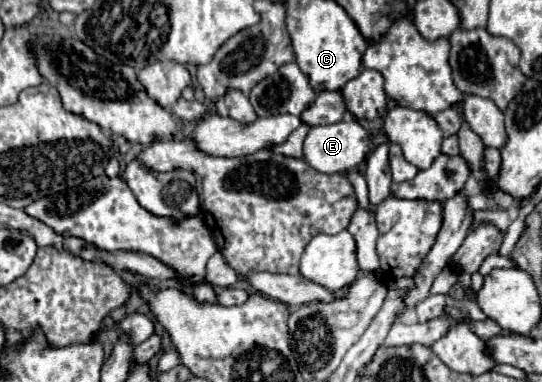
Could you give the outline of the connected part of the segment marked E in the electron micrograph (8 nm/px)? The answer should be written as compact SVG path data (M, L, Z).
M338 121L332 125L316 125L310 127L304 145L304 161L314 167L320 173L340 173L340 171L348 171L358 167L360 163L366 161L366 155L370 151L370 139L368 139L368 131L358 123L358 121Z

